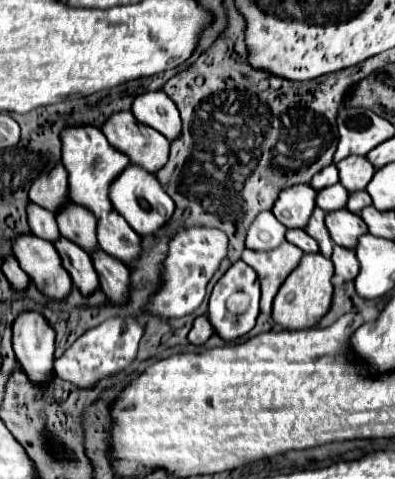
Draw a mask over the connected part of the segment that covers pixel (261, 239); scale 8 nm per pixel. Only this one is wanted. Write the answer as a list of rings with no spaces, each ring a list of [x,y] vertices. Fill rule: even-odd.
[[[263,211],[249,227],[247,247],[261,249],[261,251],[275,249],[285,241],[285,233],[287,233],[287,227],[281,221],[277,221],[277,217],[271,211]]]

